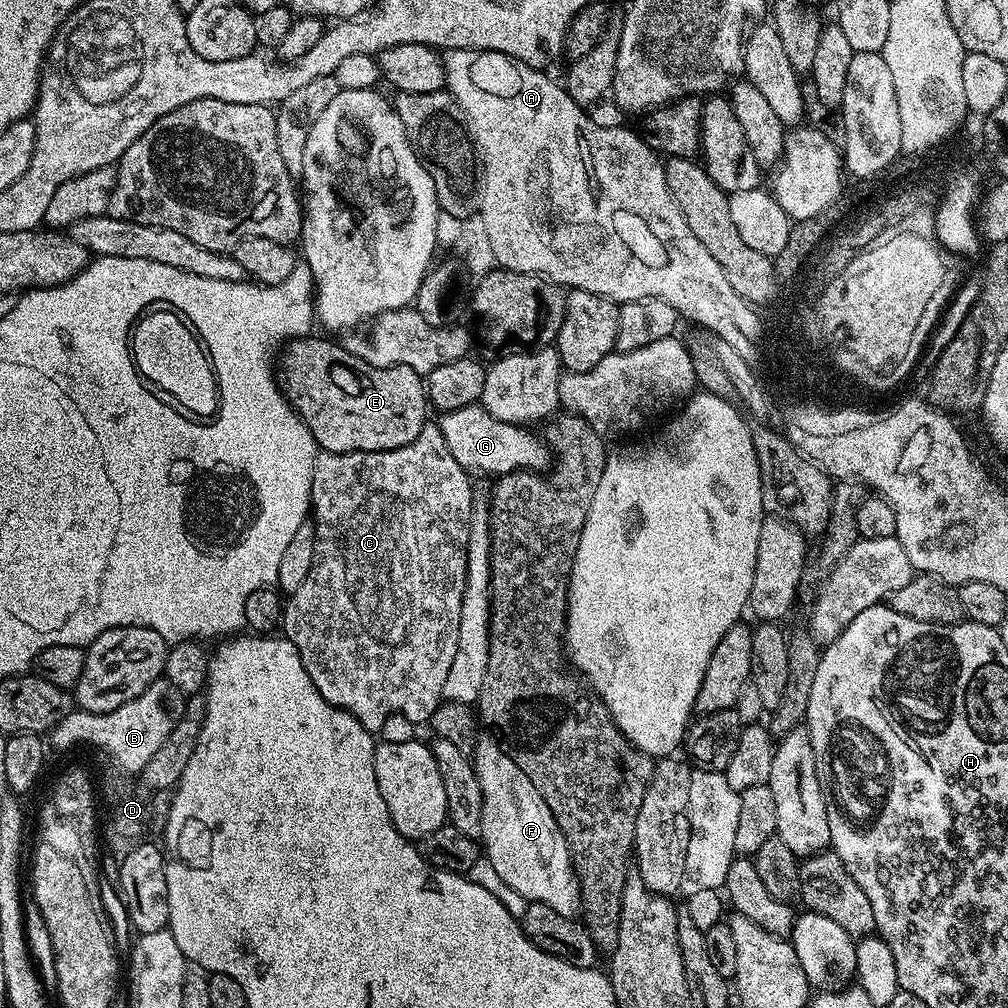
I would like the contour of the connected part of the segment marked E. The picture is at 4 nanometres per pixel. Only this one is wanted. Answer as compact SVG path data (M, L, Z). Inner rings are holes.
M309 334L299 338L292 338L283 345L278 356L278 383L280 391L288 399L288 405L304 419L305 429L312 435L313 441L325 452L381 452L382 450L394 450L398 446L406 446L418 438L422 426L426 422L424 416L430 412L430 405L426 395L426 384L421 373L410 370L410 366L390 366L389 368L375 368L365 362L362 357L344 349L343 343L335 344L332 340L323 340L317 334Z

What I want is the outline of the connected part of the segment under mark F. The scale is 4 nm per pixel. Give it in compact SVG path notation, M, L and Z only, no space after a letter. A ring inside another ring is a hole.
M481 735L471 753L478 786L482 786L482 845L483 859L494 866L502 882L510 890L518 890L522 898L534 904L550 906L558 914L579 917L580 878L572 865L572 851L566 838L546 806L546 798L538 794L538 786L510 758L495 735Z

